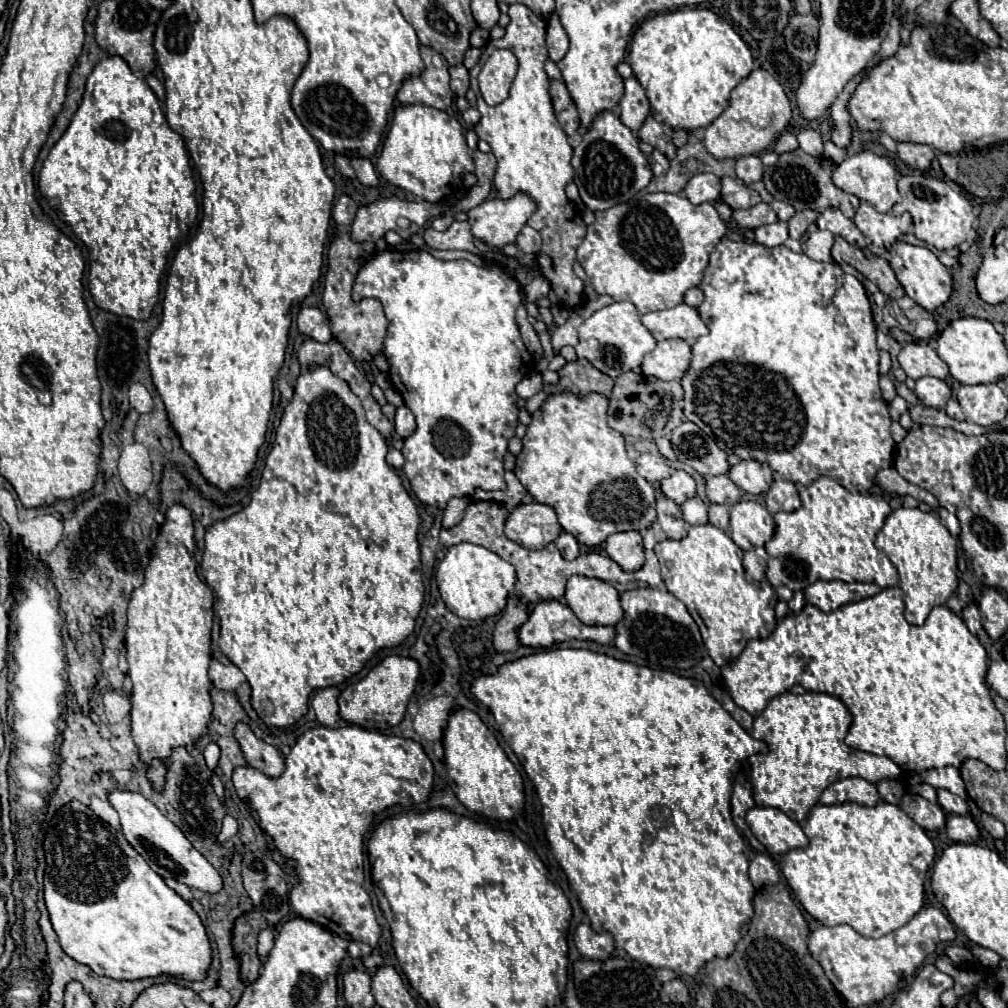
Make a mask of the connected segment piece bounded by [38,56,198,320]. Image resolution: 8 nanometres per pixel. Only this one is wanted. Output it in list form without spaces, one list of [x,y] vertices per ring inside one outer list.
[[[108,56],[94,66],[86,80],[80,108],[64,136],[52,146],[44,160],[38,188],[44,200],[58,200],[58,218],[66,222],[76,238],[88,248],[88,286],[96,306],[118,316],[146,320],[158,302],[160,278],[166,268],[168,254],[184,236],[178,220],[194,218],[196,224],[198,208],[192,168],[182,136],[168,126],[161,103],[150,86],[142,78],[134,76],[120,56]]]

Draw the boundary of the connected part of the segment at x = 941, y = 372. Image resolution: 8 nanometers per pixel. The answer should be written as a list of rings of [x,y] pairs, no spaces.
[[[922,342],[906,344],[898,354],[898,362],[902,370],[914,380],[922,376],[934,376],[944,380],[950,374],[946,362],[940,360],[936,350],[930,344],[922,344]]]

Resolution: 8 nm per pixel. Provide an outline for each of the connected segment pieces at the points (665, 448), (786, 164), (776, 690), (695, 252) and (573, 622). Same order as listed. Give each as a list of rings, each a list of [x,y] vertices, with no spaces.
[[[660,438],[660,440],[654,440],[654,442],[656,442],[656,446],[658,446],[658,450],[660,450],[660,454],[662,454],[664,458],[668,458],[668,460],[672,460],[672,462],[678,460],[676,454],[674,454],[674,450],[672,450],[672,444],[670,444],[668,438]]]
[[[794,150],[794,152],[780,154],[778,164],[766,168],[762,180],[768,188],[768,192],[776,200],[784,200],[784,202],[792,204],[796,210],[812,208],[816,212],[824,212],[826,208],[840,208],[848,218],[854,218],[854,212],[860,202],[856,196],[834,186],[834,182],[832,182],[834,168],[836,168],[836,164],[830,158],[824,158],[824,156],[816,158],[816,156],[810,156],[802,150]]]
[[[884,588],[876,596],[844,604],[836,612],[822,612],[806,604],[798,614],[788,614],[780,620],[768,638],[750,640],[738,660],[722,666],[721,677],[736,706],[752,716],[758,716],[772,698],[788,692],[794,684],[840,698],[852,712],[852,726],[844,742],[862,752],[888,756],[906,772],[944,766],[960,768],[968,758],[976,758],[992,770],[1004,770],[1006,724],[984,682],[986,670],[988,656],[984,646],[950,608],[936,606],[924,626],[912,626],[904,618],[902,590]]]
[[[646,194],[642,198],[596,212],[594,224],[588,226],[586,238],[578,246],[578,262],[586,270],[586,276],[590,278],[598,294],[610,294],[614,300],[628,300],[638,308],[640,314],[646,314],[680,304],[686,290],[702,282],[710,252],[726,236],[726,232],[726,222],[720,218],[710,202],[694,206],[682,194]]]
[[[542,600],[542,602],[538,602],[532,608],[532,612],[530,612],[528,620],[524,622],[524,626],[518,632],[520,642],[524,646],[530,646],[530,648],[550,648],[554,644],[560,644],[560,642],[566,642],[566,640],[572,640],[572,638],[610,644],[610,642],[614,642],[614,636],[616,636],[614,626],[586,626],[576,618],[576,614],[570,610],[568,604],[562,604],[558,600]]]

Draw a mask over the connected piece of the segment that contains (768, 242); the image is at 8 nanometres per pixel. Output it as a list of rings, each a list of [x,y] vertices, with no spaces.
[[[776,222],[776,224],[768,224],[768,226],[760,226],[754,230],[754,240],[762,246],[774,248],[780,246],[788,240],[788,228],[786,222]]]

